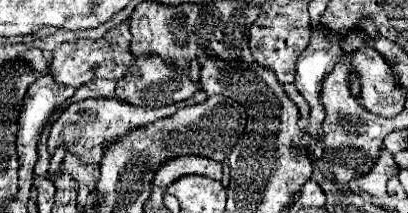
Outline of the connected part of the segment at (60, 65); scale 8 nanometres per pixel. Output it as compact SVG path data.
M122 22L120 26L114 26L98 40L74 40L74 42L64 42L56 46L52 60L50 60L50 74L56 78L58 84L78 88L96 78L120 80L126 74L132 60L134 56L130 54L128 22Z

